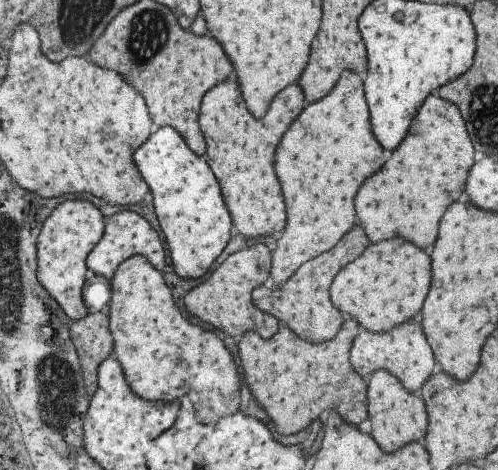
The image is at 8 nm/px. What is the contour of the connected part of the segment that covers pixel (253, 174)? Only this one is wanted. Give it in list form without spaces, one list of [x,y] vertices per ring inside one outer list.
[[[225,80],[215,84],[201,98],[199,110],[199,128],[205,136],[205,162],[209,164],[213,176],[221,186],[221,194],[235,230],[245,236],[263,236],[279,232],[285,224],[285,204],[281,198],[279,182],[273,172],[273,152],[275,146],[291,124],[291,120],[301,112],[305,96],[297,84],[291,84],[277,92],[277,98],[271,100],[267,112],[255,120],[241,98],[237,82]]]

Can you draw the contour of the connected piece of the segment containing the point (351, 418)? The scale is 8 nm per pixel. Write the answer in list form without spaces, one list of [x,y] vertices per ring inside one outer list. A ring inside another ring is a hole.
[[[345,320],[335,338],[323,344],[309,344],[289,334],[287,328],[279,328],[269,340],[263,340],[255,331],[245,332],[240,336],[237,345],[239,365],[243,370],[243,380],[258,406],[265,412],[269,421],[273,422],[278,434],[295,434],[320,415],[321,410],[335,410],[347,424],[359,424],[367,418],[366,385],[359,374],[353,372],[349,364],[349,346],[351,338],[357,334],[357,322]]]

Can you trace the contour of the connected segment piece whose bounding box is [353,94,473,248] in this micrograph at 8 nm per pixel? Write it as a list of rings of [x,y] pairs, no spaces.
[[[429,94],[419,105],[407,134],[379,172],[369,176],[355,194],[353,206],[369,242],[401,236],[425,248],[437,238],[437,224],[445,208],[463,192],[473,148],[463,118],[451,102]]]

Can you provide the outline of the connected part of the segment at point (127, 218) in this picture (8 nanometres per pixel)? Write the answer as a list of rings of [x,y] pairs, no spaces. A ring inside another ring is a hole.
[[[130,211],[117,212],[105,221],[101,238],[86,256],[86,267],[93,274],[111,280],[119,264],[133,255],[144,256],[157,272],[164,270],[163,246],[157,232],[140,214]]]

